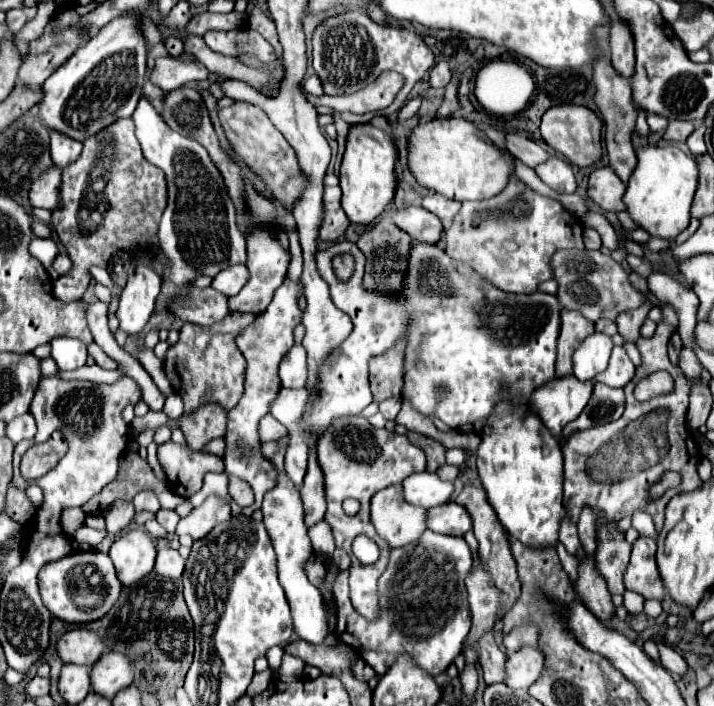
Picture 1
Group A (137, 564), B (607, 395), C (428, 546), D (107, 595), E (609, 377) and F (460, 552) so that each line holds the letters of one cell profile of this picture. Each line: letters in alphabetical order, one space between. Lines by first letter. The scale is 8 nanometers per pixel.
A
B
C F
D
E

